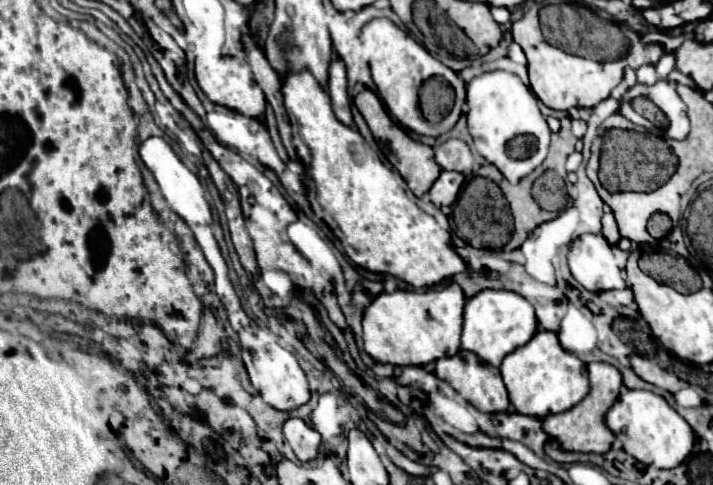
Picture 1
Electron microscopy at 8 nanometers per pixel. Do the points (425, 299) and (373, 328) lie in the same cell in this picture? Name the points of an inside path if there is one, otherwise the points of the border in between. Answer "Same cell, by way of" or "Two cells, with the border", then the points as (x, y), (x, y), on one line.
Same cell, by way of (378, 335)

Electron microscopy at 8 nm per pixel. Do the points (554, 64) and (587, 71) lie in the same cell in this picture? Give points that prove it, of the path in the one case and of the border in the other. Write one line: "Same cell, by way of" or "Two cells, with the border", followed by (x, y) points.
Same cell, by way of (571, 70)

